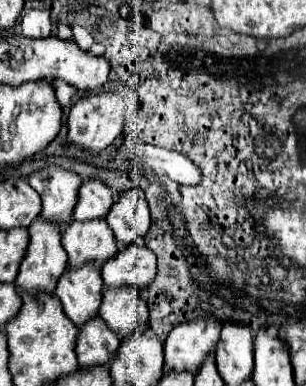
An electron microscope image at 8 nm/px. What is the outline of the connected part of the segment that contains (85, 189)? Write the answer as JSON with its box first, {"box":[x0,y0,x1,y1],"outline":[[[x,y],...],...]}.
{"box":[74,178,112,220],"outline":[[[96,178],[84,180],[74,206],[74,220],[104,218],[112,206],[112,188]]]}

